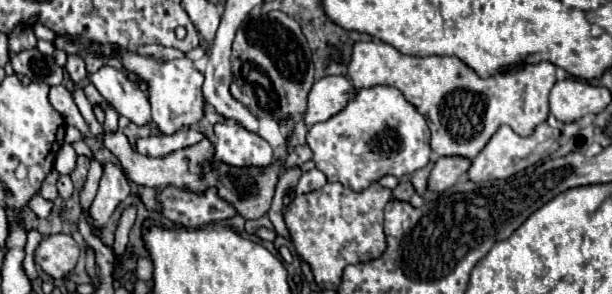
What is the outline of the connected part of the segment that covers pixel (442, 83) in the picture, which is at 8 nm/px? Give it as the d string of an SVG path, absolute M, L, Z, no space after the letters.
M370 40L354 44L348 78L354 88L378 84L398 88L426 118L432 132L432 150L438 156L472 160L502 124L508 124L518 136L530 136L534 126L548 118L548 94L556 82L556 66L550 62L514 66L484 80L456 56L404 56L386 42Z

